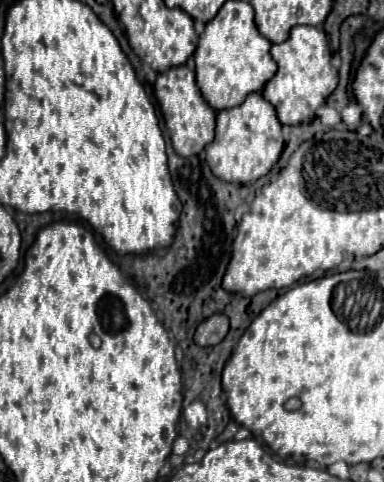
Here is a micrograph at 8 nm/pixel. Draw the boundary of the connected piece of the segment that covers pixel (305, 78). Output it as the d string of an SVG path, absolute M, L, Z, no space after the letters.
M296 25L284 43L272 45L270 53L278 63L278 71L266 83L262 95L274 105L280 123L300 125L302 121L314 119L316 109L326 103L326 99L332 95L332 91L338 85L338 71L330 63L332 53L328 49L326 33L318 27Z

